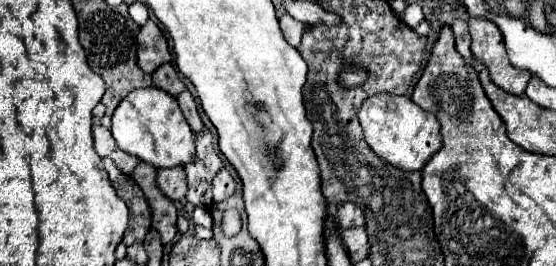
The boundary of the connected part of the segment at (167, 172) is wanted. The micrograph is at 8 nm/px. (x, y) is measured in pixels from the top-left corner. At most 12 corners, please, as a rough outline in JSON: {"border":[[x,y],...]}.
{"border":[[182,167],[156,169],[156,185],[170,201],[186,195]]}

